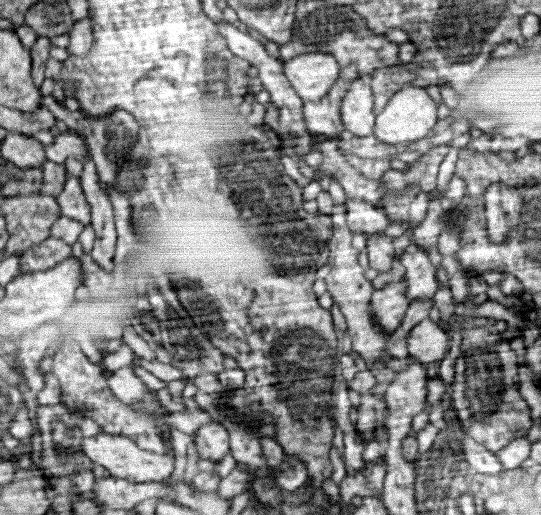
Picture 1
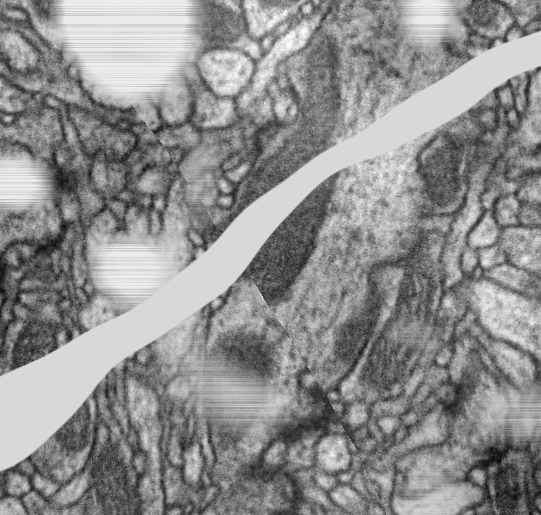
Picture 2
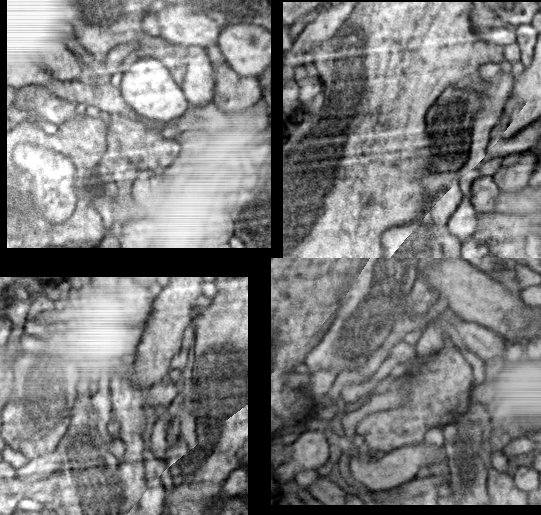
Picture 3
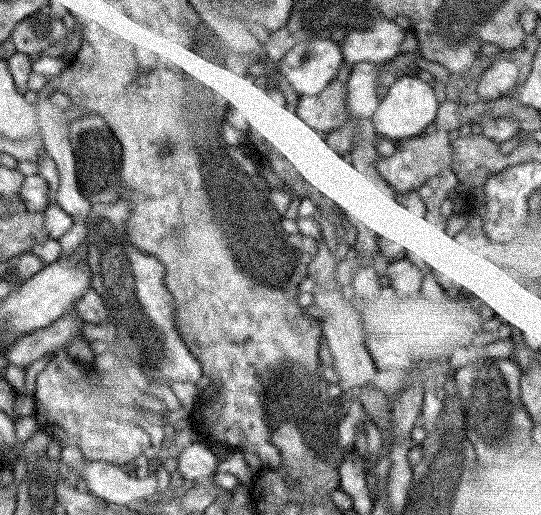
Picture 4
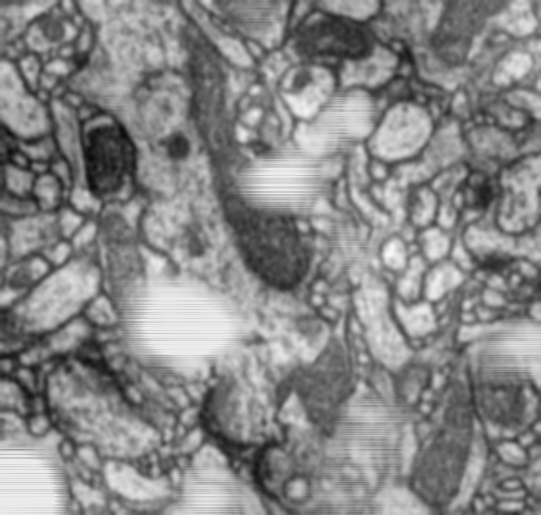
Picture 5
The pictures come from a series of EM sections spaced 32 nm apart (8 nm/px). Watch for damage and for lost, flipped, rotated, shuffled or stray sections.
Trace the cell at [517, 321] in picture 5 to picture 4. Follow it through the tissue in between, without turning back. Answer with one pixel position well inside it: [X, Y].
[525, 356]

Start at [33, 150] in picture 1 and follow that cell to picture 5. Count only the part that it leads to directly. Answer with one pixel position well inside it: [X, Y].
[19, 181]

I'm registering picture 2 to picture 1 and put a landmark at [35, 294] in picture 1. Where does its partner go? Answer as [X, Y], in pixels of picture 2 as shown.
[518, 314]

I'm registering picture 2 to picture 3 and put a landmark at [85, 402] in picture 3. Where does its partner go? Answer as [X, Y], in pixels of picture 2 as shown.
[105, 414]

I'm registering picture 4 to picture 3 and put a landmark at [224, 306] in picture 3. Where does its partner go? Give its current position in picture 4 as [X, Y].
[287, 317]

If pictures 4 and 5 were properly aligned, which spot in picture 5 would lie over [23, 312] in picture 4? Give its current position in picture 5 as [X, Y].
[31, 316]

